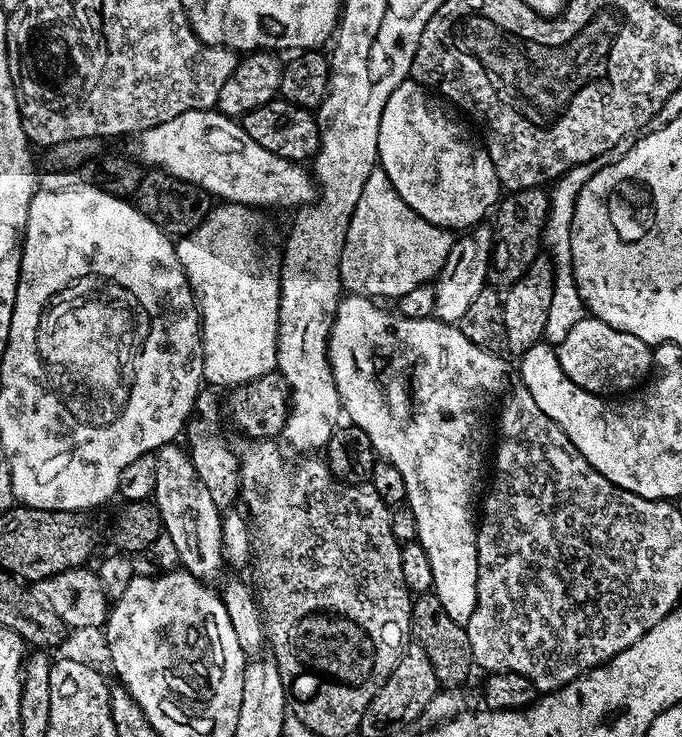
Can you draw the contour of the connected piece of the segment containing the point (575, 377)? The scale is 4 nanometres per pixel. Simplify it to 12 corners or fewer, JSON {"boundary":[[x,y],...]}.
{"boundary":[[595,318],[558,345],[574,386],[624,392],[652,371],[642,338]]}

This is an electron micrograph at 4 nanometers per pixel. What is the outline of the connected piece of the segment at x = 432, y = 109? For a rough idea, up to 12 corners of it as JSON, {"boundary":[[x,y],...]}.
{"boundary":[[417,80],[376,154],[402,202],[468,230],[497,207],[488,149]]}

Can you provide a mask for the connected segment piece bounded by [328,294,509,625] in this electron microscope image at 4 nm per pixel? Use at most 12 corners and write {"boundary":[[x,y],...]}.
{"boundary":[[341,299],[343,415],[406,482],[432,591],[476,605],[484,423],[508,364]]}

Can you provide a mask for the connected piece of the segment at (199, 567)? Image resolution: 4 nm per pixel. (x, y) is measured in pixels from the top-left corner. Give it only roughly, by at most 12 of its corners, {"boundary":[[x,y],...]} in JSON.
{"boundary":[[164,444],[152,500],[179,565],[212,582],[222,510],[181,445]]}

